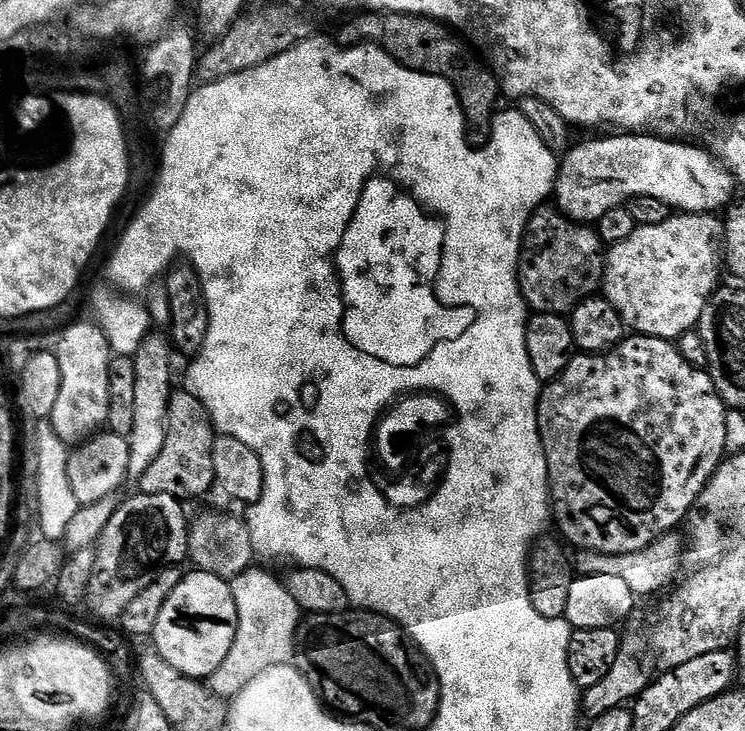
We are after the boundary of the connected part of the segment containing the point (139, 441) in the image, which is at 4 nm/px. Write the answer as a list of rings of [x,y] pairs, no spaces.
[[[150,334],[145,338],[134,357],[134,372],[136,374],[134,380],[136,387],[134,394],[134,430],[132,435],[128,437],[128,445],[130,446],[128,470],[136,478],[143,476],[144,471],[154,462],[154,458],[158,458],[168,433],[168,403],[174,391],[172,356],[174,357],[174,348],[169,337],[164,334]]]

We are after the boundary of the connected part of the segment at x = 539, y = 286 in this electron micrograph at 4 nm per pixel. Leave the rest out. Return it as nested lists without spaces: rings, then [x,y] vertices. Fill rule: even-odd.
[[[537,210],[530,218],[528,228],[524,231],[524,241],[520,243],[520,293],[524,295],[524,303],[528,305],[533,313],[555,312],[557,314],[571,314],[578,305],[589,298],[595,297],[601,291],[604,283],[604,265],[606,263],[606,244],[600,241],[600,236],[595,232],[595,227],[579,223],[568,219],[563,212],[553,210],[553,212],[544,212]]]

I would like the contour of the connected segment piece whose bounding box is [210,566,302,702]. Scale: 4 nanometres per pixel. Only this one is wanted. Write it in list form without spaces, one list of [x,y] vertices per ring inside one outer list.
[[[259,566],[247,568],[232,581],[234,606],[238,606],[238,630],[230,654],[210,678],[214,695],[228,702],[240,696],[260,676],[272,668],[282,668],[293,663],[298,656],[298,633],[302,627],[302,610],[288,592],[283,579],[263,572]]]

